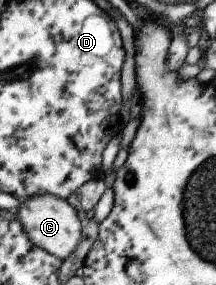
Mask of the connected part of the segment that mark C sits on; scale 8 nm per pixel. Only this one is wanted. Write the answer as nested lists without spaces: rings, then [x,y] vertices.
[[[51,194],[23,198],[19,201],[16,213],[22,232],[25,232],[28,240],[35,247],[46,251],[61,261],[74,251],[81,239],[84,225],[80,223],[77,212],[64,199]]]

